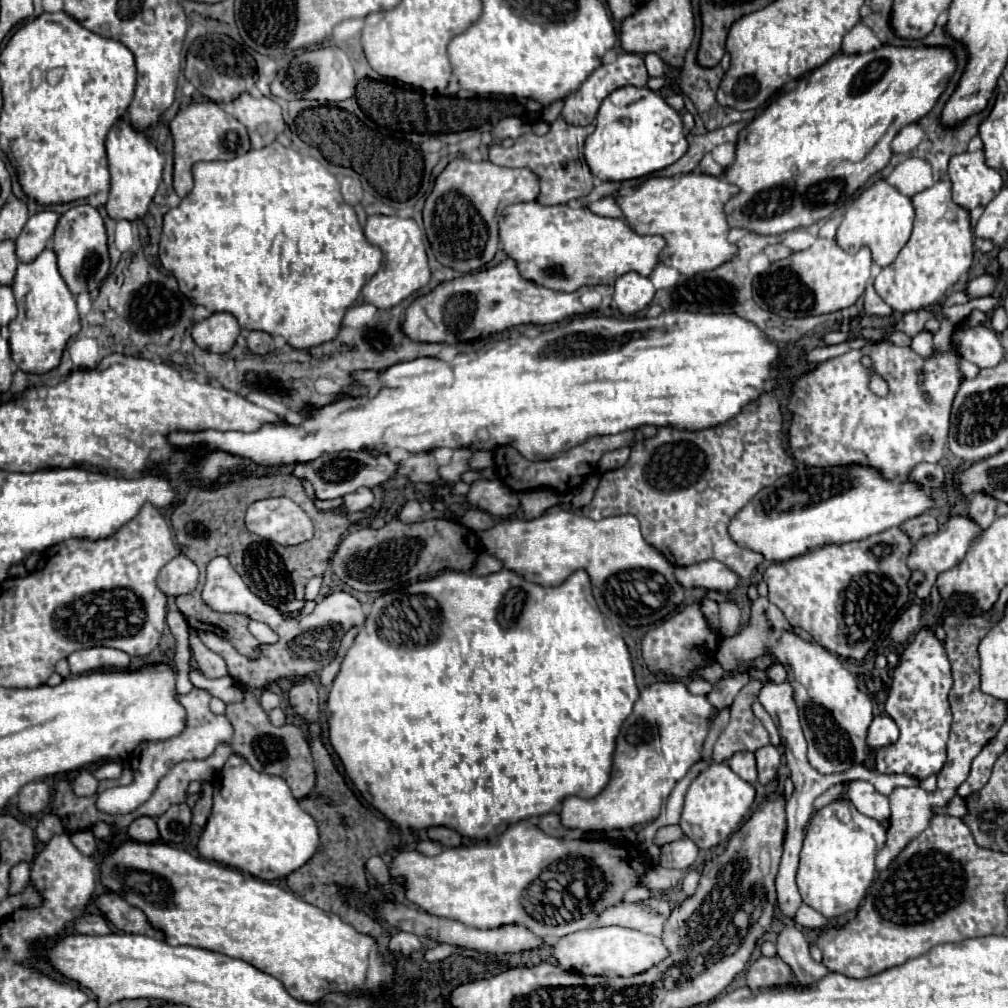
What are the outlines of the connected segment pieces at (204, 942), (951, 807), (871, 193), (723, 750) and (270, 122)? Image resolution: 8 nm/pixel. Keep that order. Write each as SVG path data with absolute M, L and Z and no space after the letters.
M90 830L70 836L72 844L86 856L98 852L100 880L106 890L118 892L128 904L144 910L148 922L166 932L166 942L172 946L196 946L212 952L226 954L230 958L244 960L254 968L274 976L284 984L290 996L296 1000L314 1004L330 992L360 992L380 988L396 976L396 964L388 960L372 936L356 932L352 924L346 924L338 914L324 912L312 906L284 888L258 880L246 872L226 868L218 862L206 862L184 850L176 850L168 844L142 844L124 842L120 848L104 850Z
M954 796L948 804L936 806L936 808L934 808L934 814L948 814L948 816L958 816L958 818L962 818L962 816L966 814L966 804L964 804L964 800L962 800L960 796Z
M876 180L872 186L862 190L848 206L838 226L836 242L848 254L856 254L862 246L868 246L872 250L874 262L884 268L896 260L898 252L908 242L912 234L912 222L914 222L912 200L898 192L894 186L886 184L886 180Z
M758 680L748 682L730 706L730 722L714 744L714 762L726 762L734 752L754 752L770 742L766 728L752 714L752 702L756 700L762 684Z
M240 94L234 100L234 114L246 128L252 140L252 148L264 148L284 132L286 122L282 118L282 108L272 98L252 98L250 94Z

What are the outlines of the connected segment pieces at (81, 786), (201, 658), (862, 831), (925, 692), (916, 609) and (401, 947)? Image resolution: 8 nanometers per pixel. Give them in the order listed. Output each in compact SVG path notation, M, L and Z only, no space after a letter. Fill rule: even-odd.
M80 770L74 778L74 794L76 796L92 796L96 794L96 788L98 788L98 780L92 776L92 772L88 770Z
M190 630L190 644L192 644L192 654L194 654L194 660L200 668L200 672L206 676L206 678L222 678L222 676L228 676L228 670L226 670L226 662L210 652L202 642L200 638L196 636L196 630Z
M838 800L820 808L806 828L800 852L796 884L804 904L826 918L838 918L856 910L874 880L874 856L878 848L882 848L884 838L886 830L878 824L878 820L860 814L850 800Z
M930 626L914 636L908 648L900 656L900 664L894 670L892 686L886 698L886 714L898 724L900 738L896 744L876 752L876 772L880 774L908 774L924 780L938 774L946 762L946 742L952 724L952 712L948 706L948 692L952 688L952 670L944 650L944 644L936 638Z
M912 604L892 626L890 636L894 642L906 642L910 636L914 636L920 628L920 618L922 618L922 606Z
M398 932L398 934L394 934L392 940L390 940L390 950L396 952L396 954L408 956L408 954L412 954L412 952L418 952L420 948L422 948L422 946L420 946L418 936L408 934L408 932Z

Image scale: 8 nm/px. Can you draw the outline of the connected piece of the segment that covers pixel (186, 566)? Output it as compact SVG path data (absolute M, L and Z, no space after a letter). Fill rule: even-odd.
M180 554L160 570L156 584L166 596L188 594L198 584L198 568L194 566L192 560Z

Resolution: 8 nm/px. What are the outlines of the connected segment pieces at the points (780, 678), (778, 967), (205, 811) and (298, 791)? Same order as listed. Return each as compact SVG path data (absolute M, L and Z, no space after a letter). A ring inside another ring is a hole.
M780 664L770 666L766 674L768 674L768 680L774 682L774 684L782 684L782 682L786 680L786 670L784 670L784 666L780 666Z
M760 956L746 972L750 988L766 988L766 986L786 986L792 980L792 970L778 956L766 958Z
M204 788L202 796L198 798L198 802L192 808L192 824L202 828L210 816L210 810L212 810L212 792L208 788Z
M244 690L242 702L226 704L226 716L228 716L230 724L234 726L234 736L230 742L232 754L242 756L258 772L284 778L296 800L302 800L302 798L308 798L314 794L316 772L314 772L312 752L310 752L304 732L298 726L294 726L294 724L284 724L280 728L272 726L268 720L268 714L260 706L256 694L248 692L248 690Z

